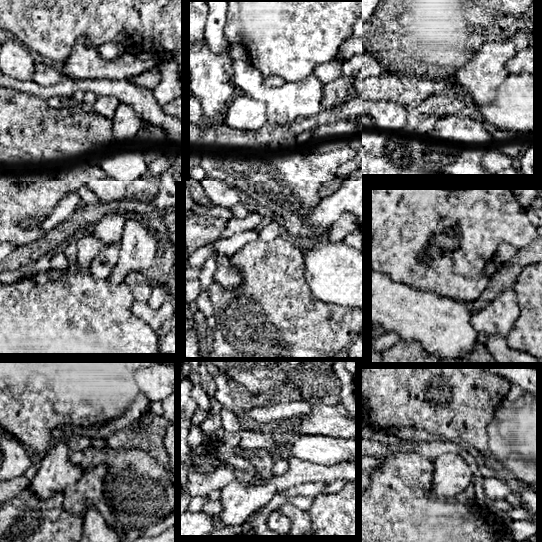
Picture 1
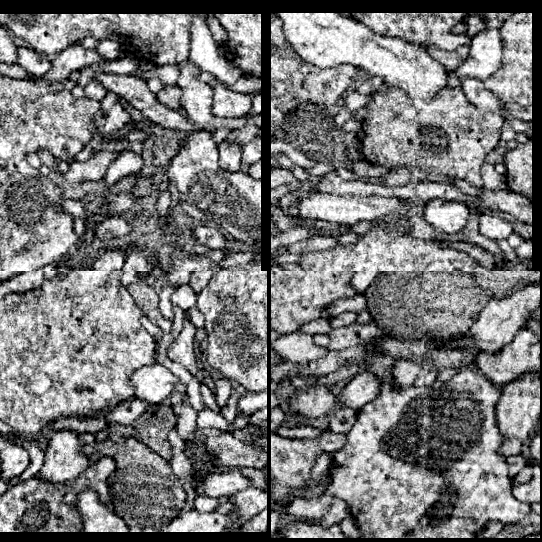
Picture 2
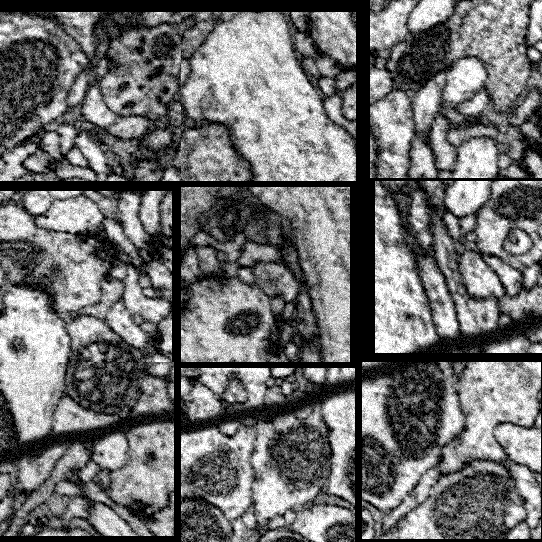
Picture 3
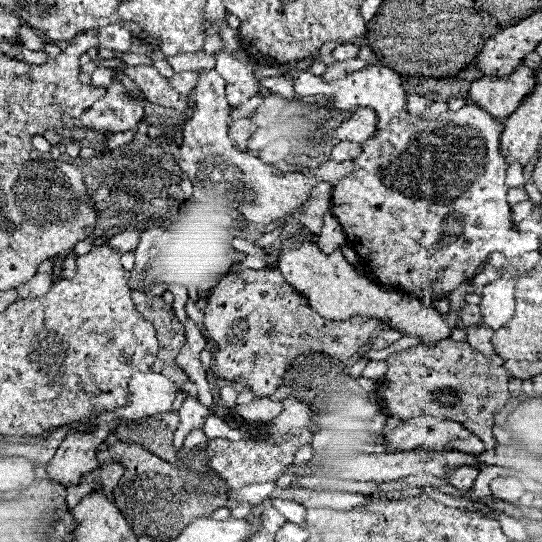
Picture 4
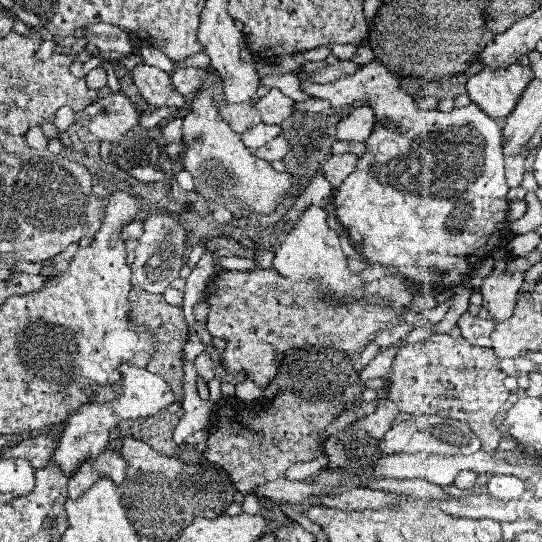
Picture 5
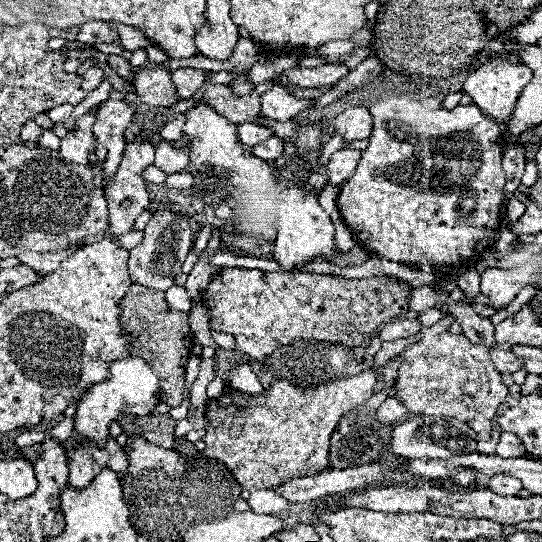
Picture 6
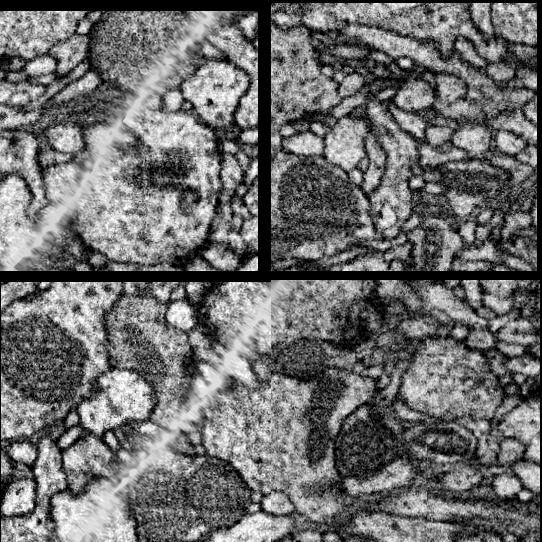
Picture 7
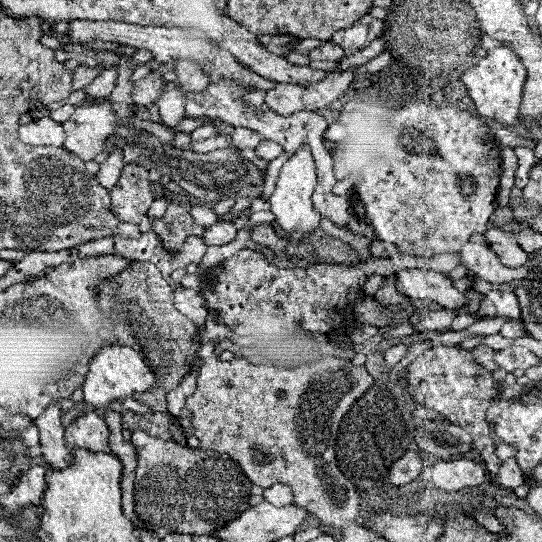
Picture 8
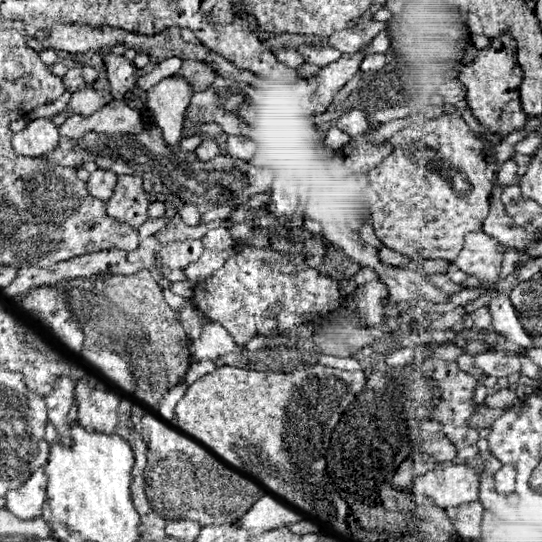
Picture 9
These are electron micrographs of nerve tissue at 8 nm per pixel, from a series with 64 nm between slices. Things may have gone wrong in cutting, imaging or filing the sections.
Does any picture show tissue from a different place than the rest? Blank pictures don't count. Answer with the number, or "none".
3

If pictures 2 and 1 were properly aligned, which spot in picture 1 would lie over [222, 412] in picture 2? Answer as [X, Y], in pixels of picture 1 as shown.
[221, 404]

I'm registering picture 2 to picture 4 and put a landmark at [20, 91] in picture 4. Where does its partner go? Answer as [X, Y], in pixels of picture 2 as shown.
[10, 104]

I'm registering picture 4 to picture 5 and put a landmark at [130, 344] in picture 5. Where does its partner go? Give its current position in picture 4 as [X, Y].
[130, 344]

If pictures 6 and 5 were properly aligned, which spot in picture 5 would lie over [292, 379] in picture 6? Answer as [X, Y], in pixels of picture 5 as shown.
[292, 379]

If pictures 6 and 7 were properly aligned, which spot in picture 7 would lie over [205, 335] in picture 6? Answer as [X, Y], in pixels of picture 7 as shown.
[203, 352]

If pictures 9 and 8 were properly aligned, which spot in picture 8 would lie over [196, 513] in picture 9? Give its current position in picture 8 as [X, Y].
[190, 521]

